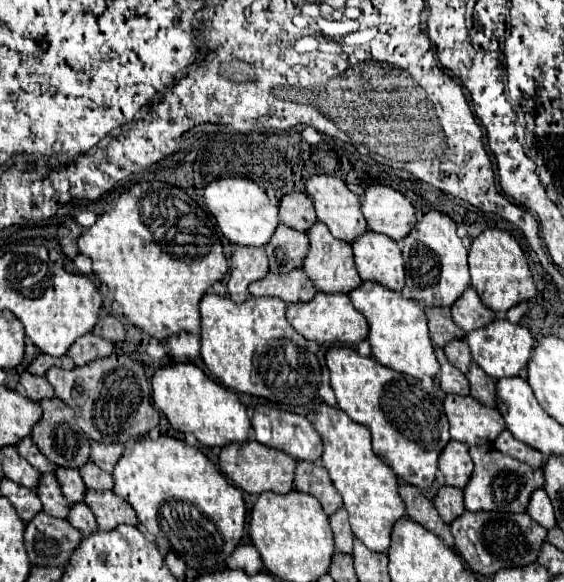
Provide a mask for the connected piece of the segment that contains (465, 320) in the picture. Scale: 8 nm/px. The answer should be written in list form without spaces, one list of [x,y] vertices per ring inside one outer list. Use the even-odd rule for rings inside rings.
[[[469,286],[451,306],[451,316],[461,330],[471,332],[473,328],[481,328],[489,324],[489,320],[493,320],[495,314],[489,308],[485,308],[479,294]]]

